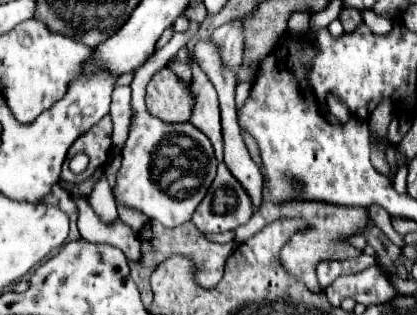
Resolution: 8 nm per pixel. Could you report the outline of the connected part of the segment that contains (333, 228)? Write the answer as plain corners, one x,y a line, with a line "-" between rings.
292,200
290,204
270,204
266,202
248,224
240,226
236,230
236,242
242,244
248,238
252,238
256,232
260,232
266,224
270,224
276,218
304,218
308,222
308,230
302,234
292,236
292,240
282,248
282,264
284,268
294,274
298,280
302,280
312,292
318,292
320,284
316,280
316,266
322,260
346,260
358,254
354,246
348,244
348,240
356,234
360,234
368,222
366,208
352,208
352,206
334,206
334,204
322,204
322,202
308,202
308,200

